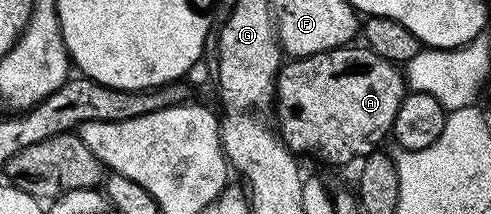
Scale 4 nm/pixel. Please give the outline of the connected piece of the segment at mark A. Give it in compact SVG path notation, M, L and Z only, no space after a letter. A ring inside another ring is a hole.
M356 47L327 49L324 53L297 57L281 64L276 77L274 125L284 146L293 153L313 153L332 165L348 165L377 152L379 145L376 144L391 134L394 115L398 115L398 107L402 107L406 96L405 74L397 62L382 59L382 55L370 48L352 48Z

